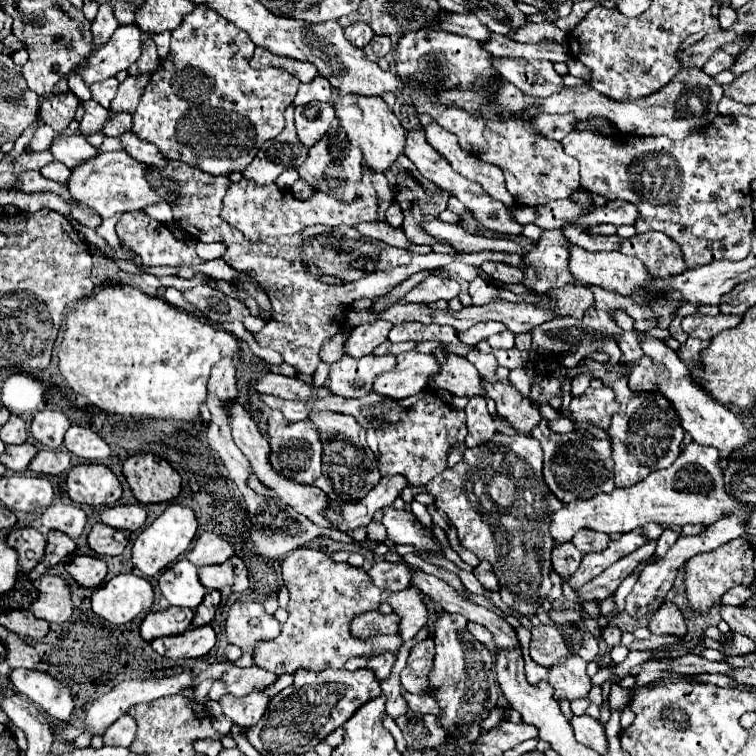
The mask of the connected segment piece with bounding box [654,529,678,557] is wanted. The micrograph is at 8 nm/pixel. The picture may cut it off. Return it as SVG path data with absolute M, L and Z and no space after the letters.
M666 529L662 535L660 535L660 539L658 539L658 543L656 543L656 557L662 557L662 555L666 555L666 551L676 543L676 539L678 539L678 535L674 533L674 531L670 531L670 529Z

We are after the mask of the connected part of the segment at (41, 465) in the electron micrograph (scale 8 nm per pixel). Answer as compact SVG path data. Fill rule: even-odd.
M42 449L36 453L36 457L30 461L28 469L36 475L60 475L62 471L70 469L70 453L68 451L52 451Z

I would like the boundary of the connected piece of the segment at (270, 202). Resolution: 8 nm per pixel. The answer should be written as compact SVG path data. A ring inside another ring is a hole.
M364 167L362 183L356 183L358 199L352 203L334 199L318 189L308 199L296 199L288 189L280 189L276 185L256 185L254 181L242 179L240 183L232 183L222 199L220 217L238 229L246 239L260 241L266 237L278 235L296 235L304 227L322 223L322 225L356 225L362 221L378 221L378 195L372 185L372 173Z

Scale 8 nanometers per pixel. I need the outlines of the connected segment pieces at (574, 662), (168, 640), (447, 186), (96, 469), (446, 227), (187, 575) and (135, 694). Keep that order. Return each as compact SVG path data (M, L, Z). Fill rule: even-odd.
M578 655L562 659L558 667L548 669L548 681L554 685L554 697L558 699L582 699L590 693L590 677L586 675L586 661Z
M210 625L186 629L174 637L160 637L154 639L150 645L156 653L170 657L170 659L196 659L204 657L216 643L214 629Z
M422 129L408 133L408 137L406 137L406 157L408 157L412 163L416 163L418 171L420 171L426 179L430 179L434 185L442 187L442 191L448 191L450 195L454 195L466 209L470 209L470 213L472 213L472 217L478 221L478 225L482 225L482 227L488 229L488 231L502 233L502 235L514 235L514 237L516 237L516 235L522 235L522 225L516 223L516 221L508 215L506 205L500 203L500 201L496 201L496 199L492 199L490 195L486 195L478 183L474 183L474 181L462 177L460 173L456 173L456 171L452 169L450 161L448 161L446 157L442 157L442 155L426 141L426 135L424 135Z
M98 463L72 467L66 485L70 499L80 505L112 505L122 495L118 477L108 467Z
M438 219L422 223L422 229L438 239L440 243L448 243L452 249L462 253L474 253L474 251L510 251L510 253L526 253L522 245L510 241L510 239L490 239L482 235L474 235L466 229L462 229L456 223L444 223Z
M186 559L172 563L160 575L158 587L162 591L162 597L176 607L196 609L206 595L206 589L198 579L198 569Z
M180 673L174 677L162 677L162 679L130 679L130 681L124 681L124 683L116 685L110 693L102 695L98 701L92 703L92 707L88 709L88 715L86 715L86 727L94 735L100 735L100 733L104 733L104 729L108 725L112 725L118 717L122 717L132 705L150 703L150 701L154 701L158 697L166 697L166 695L178 695L182 689L190 689L190 685L192 685L192 673Z

